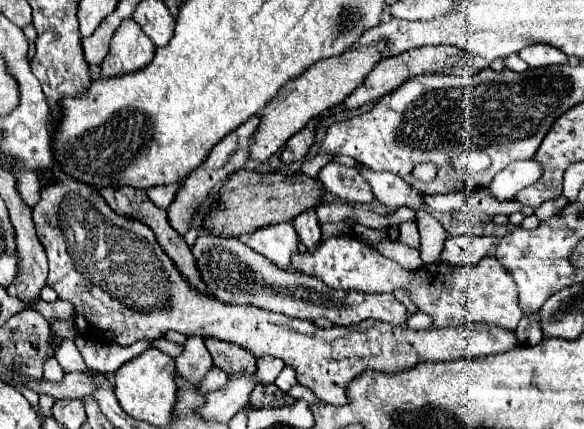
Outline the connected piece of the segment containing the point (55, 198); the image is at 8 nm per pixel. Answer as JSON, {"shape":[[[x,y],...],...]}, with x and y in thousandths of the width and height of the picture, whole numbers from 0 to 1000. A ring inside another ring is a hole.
{"shape":[[[91,396],[98,424],[91,434],[77,434],[70,443],[70,466],[57,480],[57,517],[63,531],[63,555],[74,569],[84,606],[84,643],[80,667],[98,681],[104,699],[115,699],[128,713],[128,769],[135,783],[166,793],[180,788],[204,807],[224,807],[235,793],[265,793],[279,788],[283,774],[300,769],[317,783],[344,783],[344,788],[375,788],[396,802],[416,807],[437,834],[467,830],[498,853],[509,872],[509,890],[533,904],[550,932],[570,946],[587,946],[598,937],[594,895],[608,886],[625,862],[642,867],[690,867],[721,844],[762,844],[762,839],[789,839],[810,830],[841,830],[854,821],[868,821],[885,807],[885,788],[878,774],[854,760],[830,755],[796,755],[786,765],[735,765],[735,769],[697,769],[687,760],[625,746],[608,760],[570,760],[546,765],[533,746],[505,746],[485,732],[471,732],[461,723],[447,723],[437,713],[396,713],[375,704],[358,685],[344,685],[334,676],[313,639],[303,629],[296,606],[272,573],[262,536],[245,517],[224,508],[183,508],[170,485],[149,471],[146,429],[132,424],[104,396]]]}

